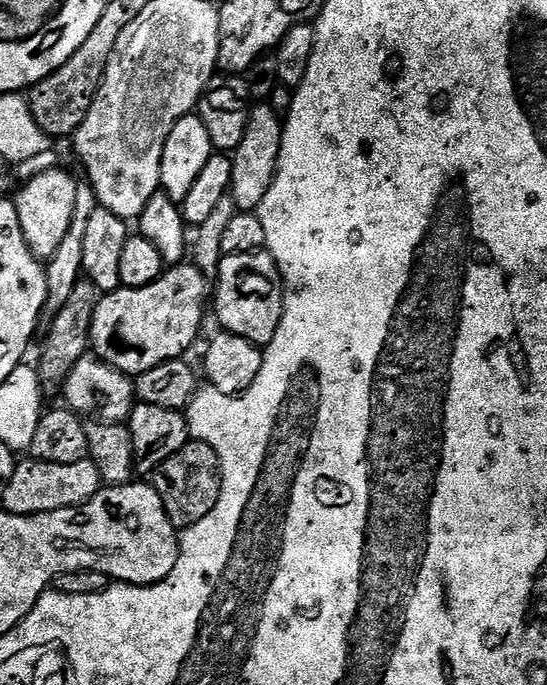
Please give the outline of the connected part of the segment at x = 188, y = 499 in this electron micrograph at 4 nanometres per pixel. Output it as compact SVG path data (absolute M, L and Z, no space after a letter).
M189 439L188 444L178 450L178 454L170 454L170 458L160 464L154 476L154 487L162 498L162 506L166 506L166 514L177 530L194 526L194 522L202 522L202 518L206 518L206 514L218 506L223 485L220 459L214 446L194 439Z

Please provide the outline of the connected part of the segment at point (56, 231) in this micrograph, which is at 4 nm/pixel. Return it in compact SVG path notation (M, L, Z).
M63 167L50 170L46 174L38 174L33 180L27 181L14 203L18 210L18 222L22 226L22 234L30 246L30 250L41 261L47 262L60 247L72 225L76 213L77 177L64 172Z

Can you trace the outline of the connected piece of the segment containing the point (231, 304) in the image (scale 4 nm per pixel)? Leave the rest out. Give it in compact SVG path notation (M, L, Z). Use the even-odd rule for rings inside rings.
M266 250L225 256L214 280L214 304L215 300L216 316L223 331L246 338L251 344L267 346L284 313L284 279L274 258Z

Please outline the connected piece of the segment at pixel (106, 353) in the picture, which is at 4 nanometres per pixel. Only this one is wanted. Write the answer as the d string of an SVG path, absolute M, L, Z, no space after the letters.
M191 262L169 267L150 286L122 286L101 295L94 310L91 351L133 378L146 370L154 370L154 366L162 366L162 362L179 360L200 336L207 300L209 303L209 281Z

